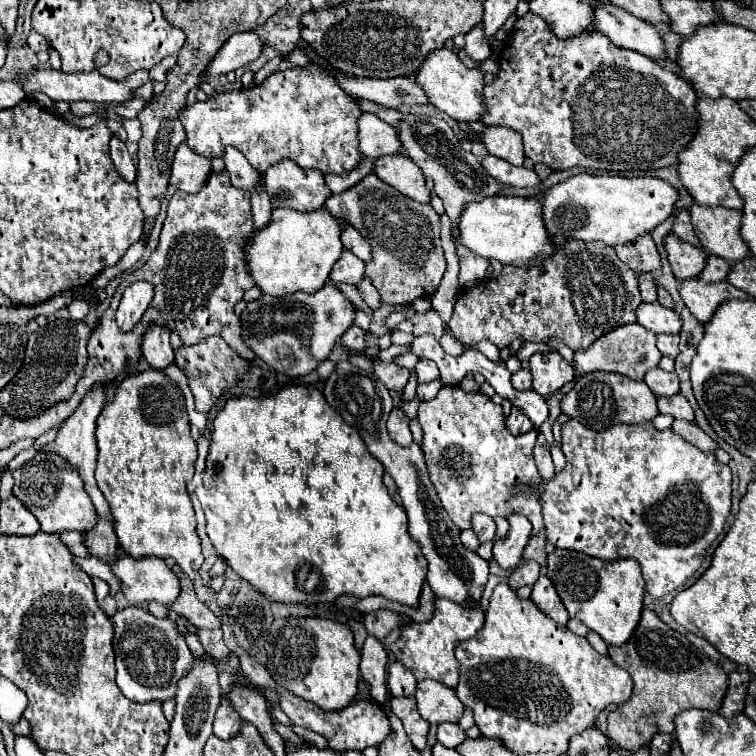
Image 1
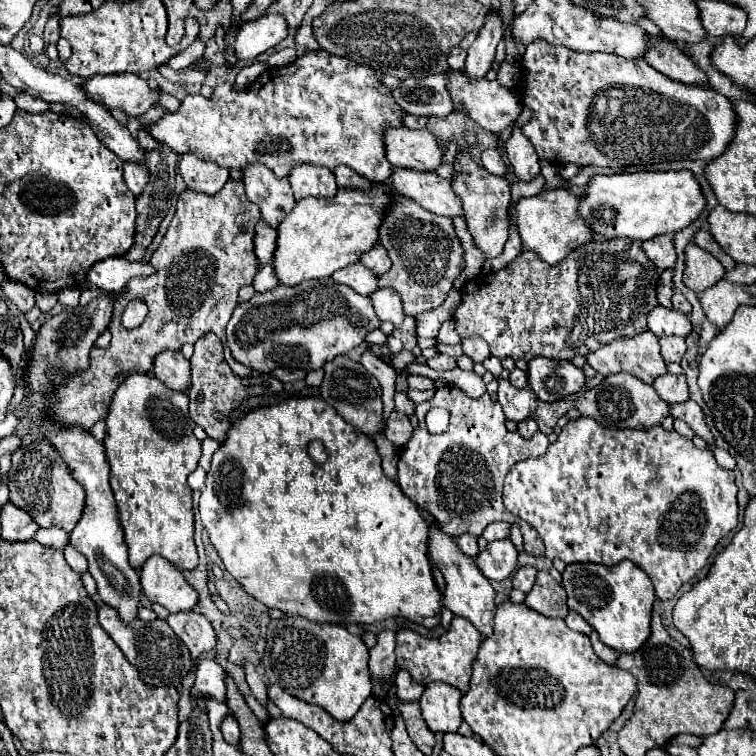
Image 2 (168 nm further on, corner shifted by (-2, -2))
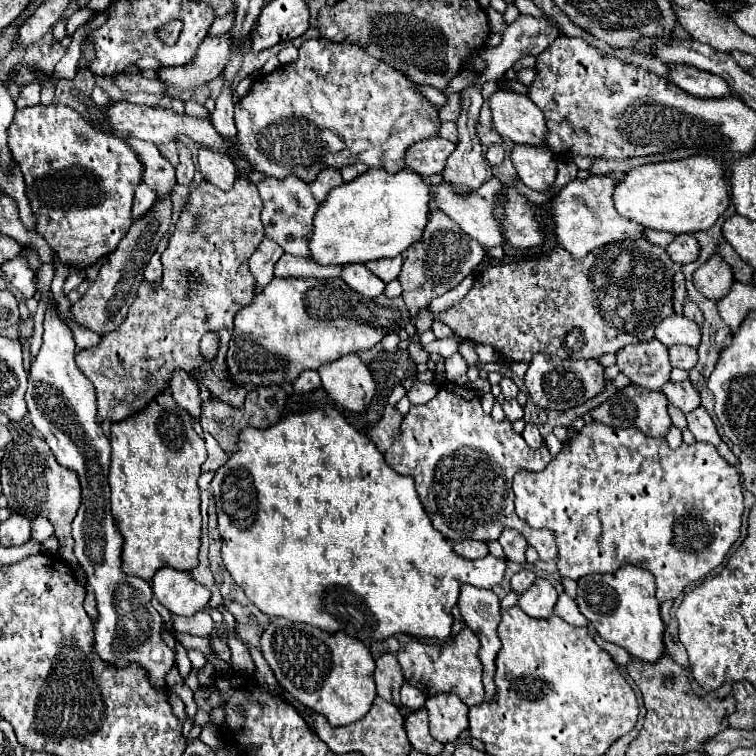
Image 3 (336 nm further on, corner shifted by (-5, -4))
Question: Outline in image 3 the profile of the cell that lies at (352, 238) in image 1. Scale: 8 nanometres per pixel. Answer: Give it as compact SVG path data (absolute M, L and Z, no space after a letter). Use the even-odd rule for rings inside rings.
M397 255L397 257L393 257L393 259L375 259L375 261L369 261L369 263L365 263L365 265L367 265L367 269L369 269L371 273L375 273L381 281L389 283L389 281L397 279L397 275L399 275L399 271L401 271L401 255Z

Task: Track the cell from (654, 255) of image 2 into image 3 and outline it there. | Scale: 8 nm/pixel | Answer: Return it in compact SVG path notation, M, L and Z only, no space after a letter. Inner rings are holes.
M687 233L687 235L677 235L675 241L667 247L671 259L679 265L685 265L685 263L693 263L697 257L699 257L699 241L695 239L693 233Z

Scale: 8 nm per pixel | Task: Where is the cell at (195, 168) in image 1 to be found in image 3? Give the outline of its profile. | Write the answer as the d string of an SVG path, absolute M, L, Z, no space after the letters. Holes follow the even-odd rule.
M201 147L197 155L199 171L203 173L205 181L213 183L215 187L227 191L233 187L237 175L235 175L235 163L221 151L213 151L209 147Z

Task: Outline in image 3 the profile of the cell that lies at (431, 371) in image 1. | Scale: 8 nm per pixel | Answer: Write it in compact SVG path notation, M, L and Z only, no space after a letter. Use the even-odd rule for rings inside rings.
M459 353L451 355L445 361L445 369L447 369L447 379L451 383L459 383L463 387L469 385L469 379L467 379L467 363L465 363L465 359Z

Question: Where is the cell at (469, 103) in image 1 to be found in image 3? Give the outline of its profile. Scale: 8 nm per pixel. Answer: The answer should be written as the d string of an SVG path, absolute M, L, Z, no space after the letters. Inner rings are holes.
M495 91L489 103L495 131L503 139L511 139L515 145L545 147L545 115L527 95L519 95L515 91Z

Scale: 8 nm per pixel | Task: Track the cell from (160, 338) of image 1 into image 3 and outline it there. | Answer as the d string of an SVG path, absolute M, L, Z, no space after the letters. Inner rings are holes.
M175 371L169 383L169 389L177 405L181 405L193 417L193 421L199 421L203 409L201 409L201 397L199 397L197 383L189 375L183 375L183 371Z

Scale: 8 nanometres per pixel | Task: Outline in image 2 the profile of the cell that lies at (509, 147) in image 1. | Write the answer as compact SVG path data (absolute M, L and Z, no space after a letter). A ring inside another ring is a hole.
M514 129L504 145L508 163L514 169L514 175L522 181L530 181L534 175L540 173L538 157L534 151L534 145L520 133L520 129Z

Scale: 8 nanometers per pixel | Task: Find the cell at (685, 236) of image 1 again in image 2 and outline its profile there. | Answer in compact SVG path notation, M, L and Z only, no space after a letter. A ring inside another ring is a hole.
M698 229L696 233L694 233L694 245L698 245L700 249L704 249L704 251L708 251L708 253L712 253L726 269L734 269L734 259L732 257L728 257L718 245L716 245L716 241L712 239L712 235L706 231L706 229Z

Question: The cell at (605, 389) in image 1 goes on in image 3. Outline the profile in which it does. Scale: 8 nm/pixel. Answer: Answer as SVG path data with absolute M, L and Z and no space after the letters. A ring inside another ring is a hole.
M629 385L617 391L611 399L591 411L593 419L615 427L637 427L649 437L665 437L671 427L671 417L667 413L667 397L661 391L651 391L639 385Z

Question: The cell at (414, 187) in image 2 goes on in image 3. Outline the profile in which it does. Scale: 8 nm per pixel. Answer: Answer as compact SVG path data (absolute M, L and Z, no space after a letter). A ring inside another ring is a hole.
M497 177L489 179L487 183L483 183L479 187L479 191L475 191L475 193L471 193L467 197L459 197L459 195L451 193L449 183L441 183L439 187L431 187L431 191L435 193L437 207L443 213L447 213L455 223L459 223L459 227L467 235L471 235L473 239L477 239L483 247L499 247L499 245L505 243L503 231L501 231L501 223L499 223L499 219L495 219L495 205L505 201L505 185Z

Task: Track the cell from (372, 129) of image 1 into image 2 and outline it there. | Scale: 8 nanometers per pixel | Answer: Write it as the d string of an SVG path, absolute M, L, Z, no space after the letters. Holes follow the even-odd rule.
M384 129L384 149L392 167L434 171L442 163L442 143L426 129Z

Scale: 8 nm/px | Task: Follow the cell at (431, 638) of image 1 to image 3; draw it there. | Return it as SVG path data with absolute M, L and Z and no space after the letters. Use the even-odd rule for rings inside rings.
M465 627L455 635L453 643L449 645L427 645L419 641L409 641L399 649L397 661L403 669L405 681L423 691L425 697L433 697L439 693L455 693L467 707L475 707L483 703L483 669L477 651L479 639L475 639L475 633Z

